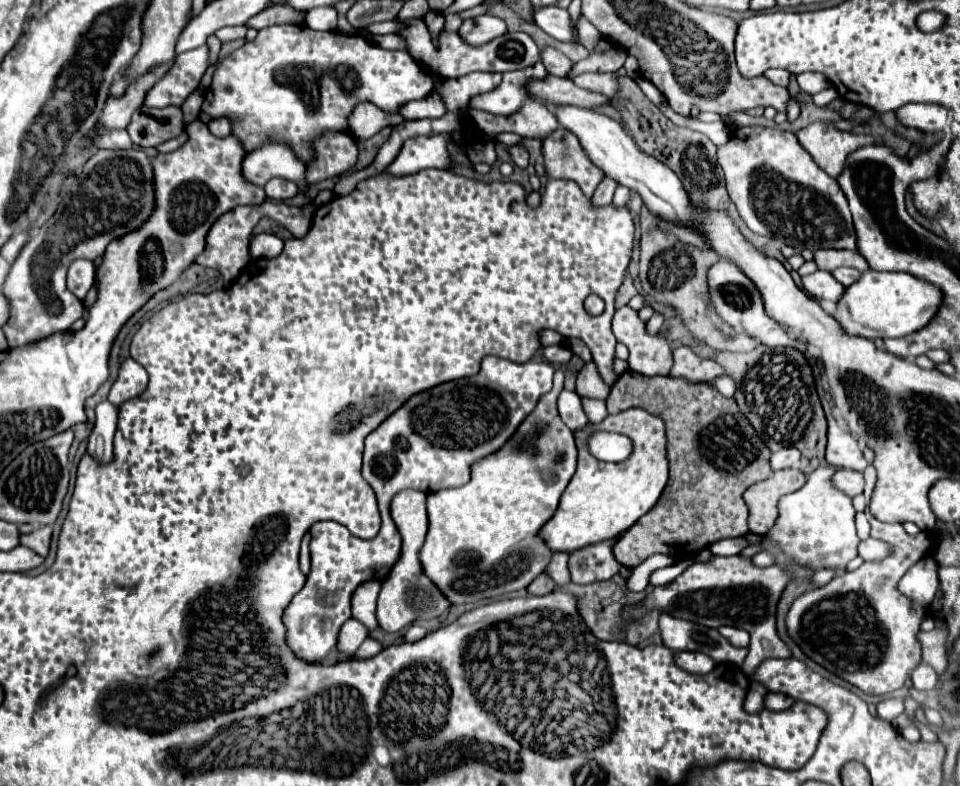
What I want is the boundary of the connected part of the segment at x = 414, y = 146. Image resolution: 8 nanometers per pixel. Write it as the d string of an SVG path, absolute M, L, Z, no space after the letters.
M443 133L434 135L434 137L416 137L416 139L406 141L402 151L394 159L394 163L386 169L386 173L410 175L410 173L418 173L428 167L448 169L450 157L446 149L450 136L449 133Z

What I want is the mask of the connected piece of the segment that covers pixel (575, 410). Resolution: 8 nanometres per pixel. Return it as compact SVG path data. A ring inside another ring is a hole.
M562 391L560 397L558 397L558 411L560 411L560 417L562 421L572 429L580 429L582 425L588 425L588 417L584 415L582 411L582 403L580 403L580 397L574 393L574 391Z

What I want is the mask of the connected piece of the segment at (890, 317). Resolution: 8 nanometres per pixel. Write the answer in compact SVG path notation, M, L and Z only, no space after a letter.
M864 271L860 279L846 287L846 293L836 303L836 313L832 315L846 335L858 335L866 339L886 339L886 337L904 337L922 329L940 307L940 291L920 281L908 273L882 273L882 271Z

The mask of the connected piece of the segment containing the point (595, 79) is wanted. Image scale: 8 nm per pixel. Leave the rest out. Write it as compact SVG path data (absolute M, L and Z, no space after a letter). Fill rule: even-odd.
M586 72L574 77L572 81L582 89L588 89L588 91L594 91L594 93L600 93L606 97L612 97L614 93L618 92L616 73Z

